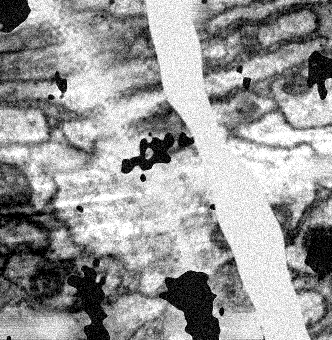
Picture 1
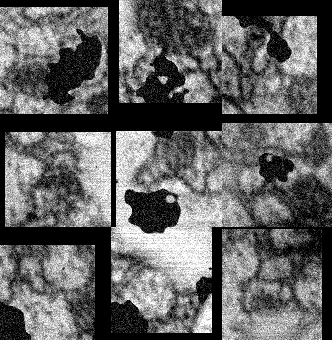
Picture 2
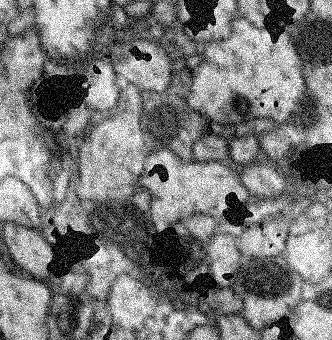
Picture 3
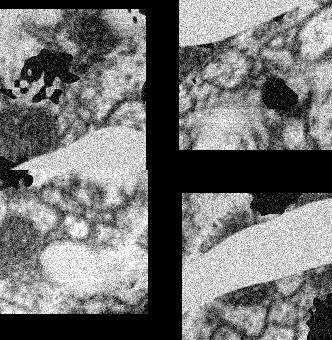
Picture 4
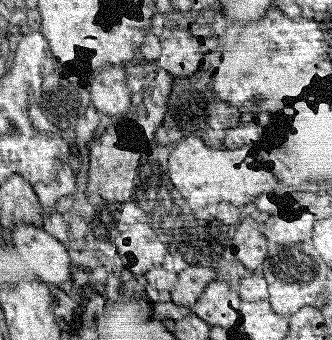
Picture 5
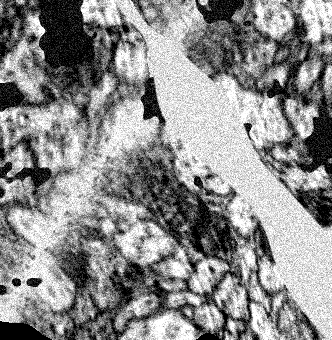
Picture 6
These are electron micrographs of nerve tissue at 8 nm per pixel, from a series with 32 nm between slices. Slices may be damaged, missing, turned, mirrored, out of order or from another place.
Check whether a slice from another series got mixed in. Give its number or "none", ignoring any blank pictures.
1

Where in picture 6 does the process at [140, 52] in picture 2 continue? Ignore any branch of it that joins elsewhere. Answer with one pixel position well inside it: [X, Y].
[144, 244]

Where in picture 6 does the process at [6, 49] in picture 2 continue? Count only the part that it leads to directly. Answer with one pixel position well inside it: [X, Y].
[244, 215]

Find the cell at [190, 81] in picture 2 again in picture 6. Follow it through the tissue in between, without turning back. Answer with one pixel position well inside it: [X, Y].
[233, 298]

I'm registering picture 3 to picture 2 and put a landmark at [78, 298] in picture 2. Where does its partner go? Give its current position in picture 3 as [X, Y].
[297, 30]

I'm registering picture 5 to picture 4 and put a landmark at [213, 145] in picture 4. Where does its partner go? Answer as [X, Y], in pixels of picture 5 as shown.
[150, 335]

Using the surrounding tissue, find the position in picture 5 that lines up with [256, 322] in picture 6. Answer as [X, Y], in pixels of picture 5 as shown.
[252, 323]

